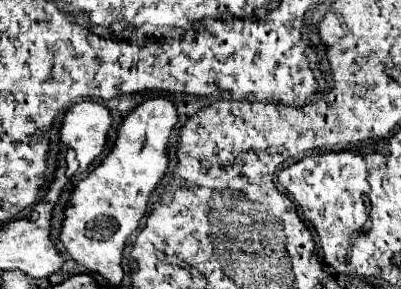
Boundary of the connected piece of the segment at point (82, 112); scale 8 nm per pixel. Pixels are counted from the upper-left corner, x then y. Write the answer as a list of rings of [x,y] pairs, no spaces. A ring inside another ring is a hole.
[[[95,101],[75,103],[63,117],[61,141],[75,151],[81,169],[87,169],[105,149],[113,117],[107,105]]]

